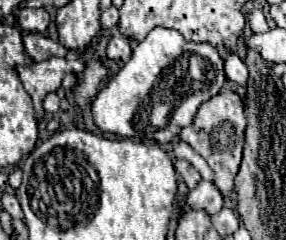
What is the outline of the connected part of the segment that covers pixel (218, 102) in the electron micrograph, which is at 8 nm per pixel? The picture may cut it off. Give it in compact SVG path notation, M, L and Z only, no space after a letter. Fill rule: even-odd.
M220 91L216 97L206 101L190 127L184 127L180 139L186 141L196 153L200 153L210 169L214 171L214 185L222 195L230 195L234 189L234 177L238 173L238 165L242 161L242 145L244 145L244 103L234 91Z

